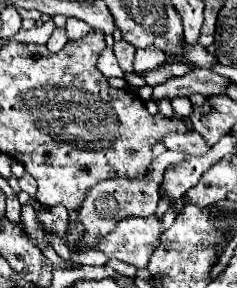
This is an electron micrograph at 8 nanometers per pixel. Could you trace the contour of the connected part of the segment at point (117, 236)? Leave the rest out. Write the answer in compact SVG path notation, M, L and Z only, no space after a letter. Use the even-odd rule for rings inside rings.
M122 218L108 236L98 240L94 250L144 268L160 244L162 232L160 218Z

